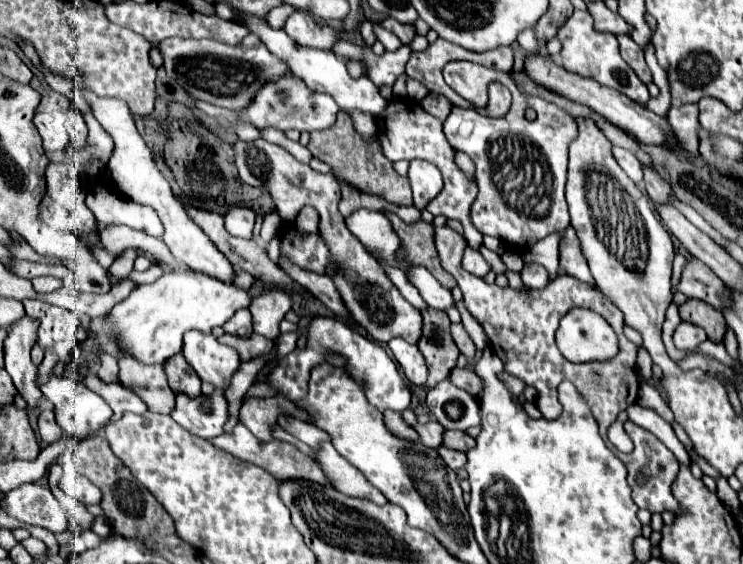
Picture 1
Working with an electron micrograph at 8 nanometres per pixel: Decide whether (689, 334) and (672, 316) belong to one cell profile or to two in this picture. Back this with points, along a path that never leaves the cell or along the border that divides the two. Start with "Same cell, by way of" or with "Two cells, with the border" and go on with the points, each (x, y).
Two cells, with the border (683, 322), (680, 323), (676, 331), (674, 331), (674, 345), (676, 345), (676, 347), (679, 350), (692, 352)

